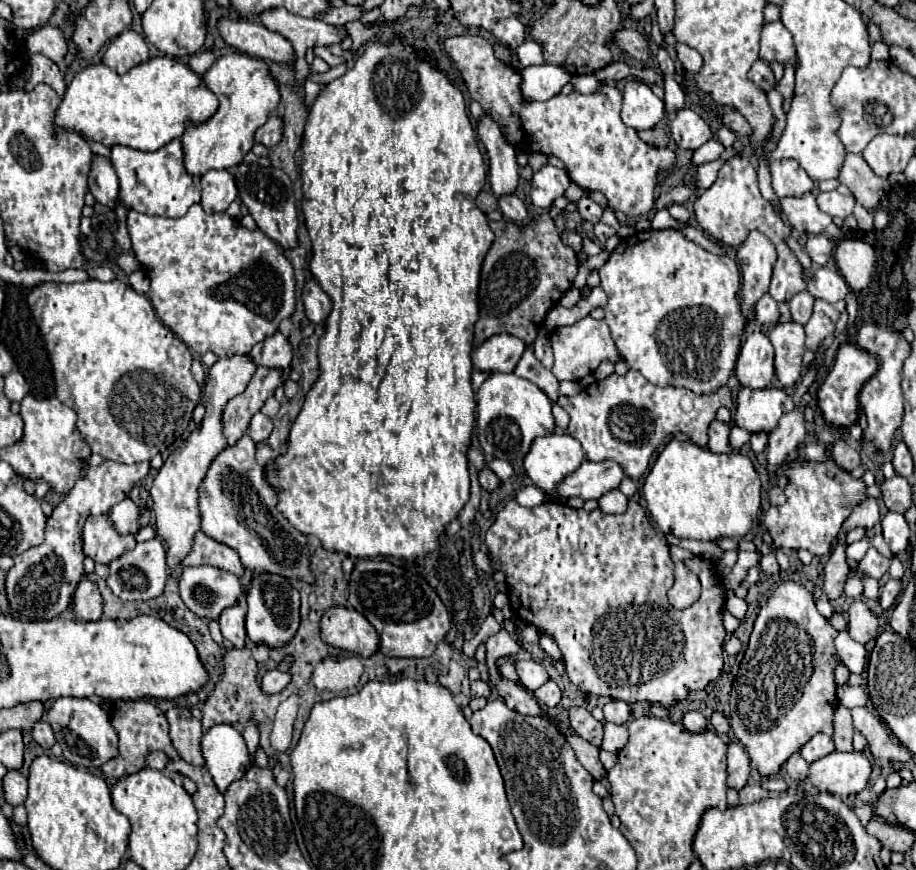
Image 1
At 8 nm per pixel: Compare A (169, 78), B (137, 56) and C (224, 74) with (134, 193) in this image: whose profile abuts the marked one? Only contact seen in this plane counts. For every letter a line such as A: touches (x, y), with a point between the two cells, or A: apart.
A: touches (146, 151)
B: apart
C: touches (183, 162)

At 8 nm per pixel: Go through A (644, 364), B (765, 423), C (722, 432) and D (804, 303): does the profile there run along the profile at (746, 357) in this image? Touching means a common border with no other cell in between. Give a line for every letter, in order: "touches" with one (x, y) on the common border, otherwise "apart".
A: touches (739, 351)
B: touches (755, 389)
C: apart
D: apart

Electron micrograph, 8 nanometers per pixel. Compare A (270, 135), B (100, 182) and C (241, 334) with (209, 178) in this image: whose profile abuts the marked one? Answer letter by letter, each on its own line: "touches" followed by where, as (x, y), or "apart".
A: apart
B: apart
C: touches (210, 212)

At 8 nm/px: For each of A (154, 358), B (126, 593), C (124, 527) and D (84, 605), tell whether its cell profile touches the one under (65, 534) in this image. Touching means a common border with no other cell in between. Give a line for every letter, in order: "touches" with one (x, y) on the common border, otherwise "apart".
A: touches (125, 463)
B: apart
C: touches (117, 503)
D: touches (74, 591)

